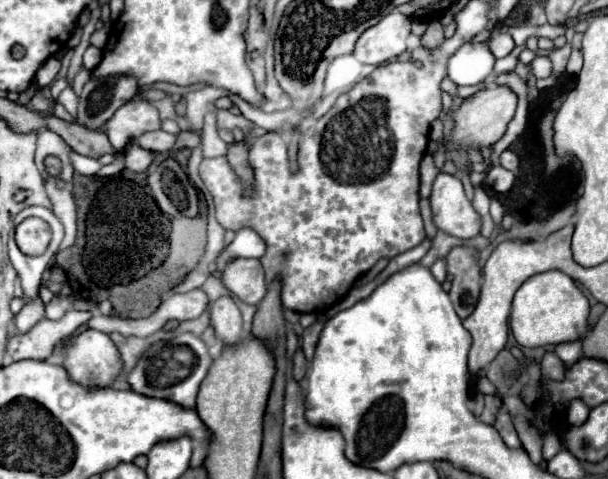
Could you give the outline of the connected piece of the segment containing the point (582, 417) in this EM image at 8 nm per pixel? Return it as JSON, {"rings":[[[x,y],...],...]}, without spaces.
{"rings":[[[573,400],[571,406],[569,406],[569,410],[567,410],[569,424],[571,426],[581,426],[581,424],[585,424],[587,416],[589,416],[589,408],[581,400]]]}

